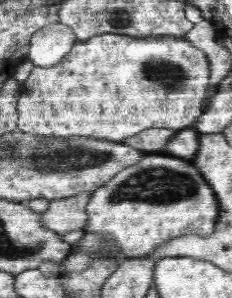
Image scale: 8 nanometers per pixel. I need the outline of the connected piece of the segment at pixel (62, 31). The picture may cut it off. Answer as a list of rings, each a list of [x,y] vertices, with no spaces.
[[[59,21],[44,24],[30,36],[25,58],[35,67],[53,68],[78,41],[74,30]]]

